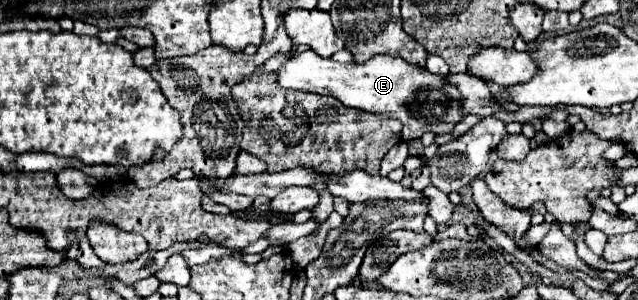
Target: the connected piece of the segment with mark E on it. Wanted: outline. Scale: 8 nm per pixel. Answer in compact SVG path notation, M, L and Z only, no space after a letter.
M314 51L298 53L280 67L278 85L284 89L332 95L346 107L394 117L404 125L404 141L416 139L426 131L432 131L436 135L452 133L456 123L460 123L464 117L464 97L456 85L448 83L448 75L430 73L418 63L410 63L402 57L392 55L374 55L366 63L336 63L332 59L320 57Z

